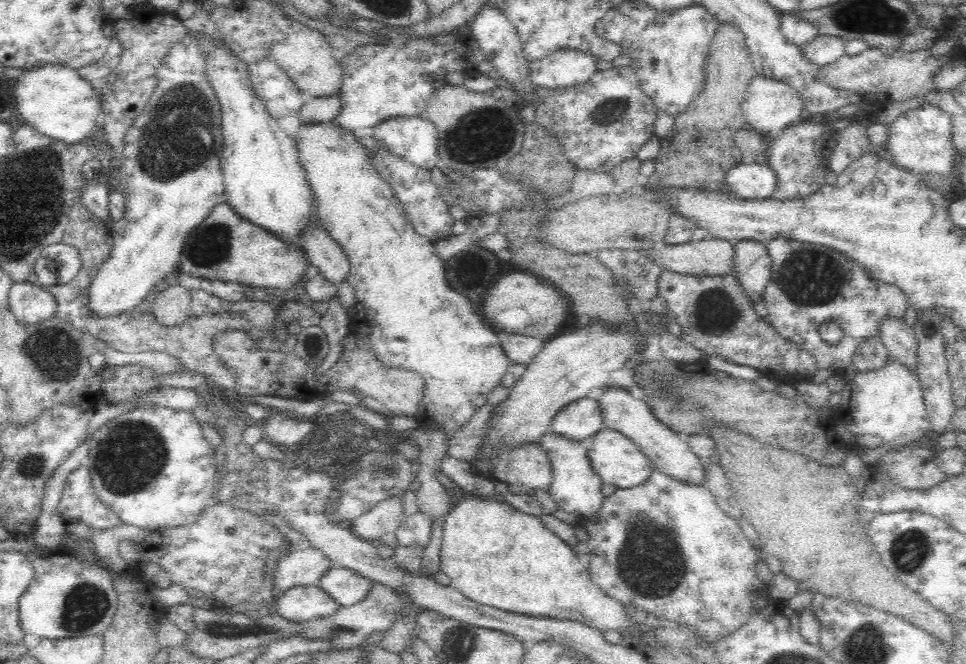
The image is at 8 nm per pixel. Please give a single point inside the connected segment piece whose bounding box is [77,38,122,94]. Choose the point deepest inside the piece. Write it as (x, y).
(97, 73)

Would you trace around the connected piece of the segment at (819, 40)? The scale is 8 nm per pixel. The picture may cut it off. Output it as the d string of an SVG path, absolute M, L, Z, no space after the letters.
M818 35L814 40L802 44L802 55L806 60L820 66L826 66L836 62L838 58L844 56L844 44L846 40L839 36Z

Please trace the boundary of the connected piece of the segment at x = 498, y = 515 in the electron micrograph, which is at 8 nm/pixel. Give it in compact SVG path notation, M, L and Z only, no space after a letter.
M461 495L456 504L451 508L449 513L445 515L443 524L442 544L440 549L440 568L448 578L450 578L450 587L458 589L466 598L478 602L483 605L494 607L495 609L505 610L516 614L525 614L531 617L548 617L562 620L571 620L587 624L588 626L604 631L616 631L621 634L629 634L630 630L630 615L626 613L626 606L618 599L608 596L603 590L600 590L594 582L592 582L589 568L584 566L578 558L578 554L574 552L572 547L565 541L562 541L555 533L550 531L542 522L539 516L531 515L516 511L508 503L502 503L496 500L487 500L477 496Z

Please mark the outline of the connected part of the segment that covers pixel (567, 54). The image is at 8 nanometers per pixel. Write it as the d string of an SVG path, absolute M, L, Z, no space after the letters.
M555 50L529 63L529 79L535 86L549 91L566 89L588 82L599 69L598 59L577 50Z

